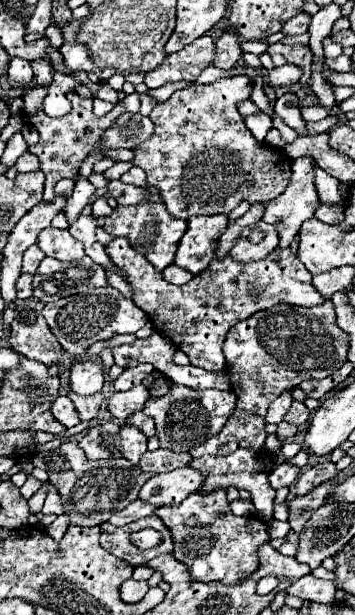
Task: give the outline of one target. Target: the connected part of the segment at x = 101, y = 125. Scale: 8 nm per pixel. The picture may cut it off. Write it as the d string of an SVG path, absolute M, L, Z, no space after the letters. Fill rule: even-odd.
M37 58L37 60L31 62L31 66L33 66L33 74L35 74L33 80L37 82L37 86L25 90L25 94L23 94L23 102L25 102L23 116L25 116L25 122L29 122L39 132L39 142L35 146L29 146L29 152L39 158L39 168L43 170L43 174L47 178L45 180L43 202L53 202L53 198L55 198L53 186L61 178L77 178L81 162L87 158L89 152L93 152L97 148L97 144L103 138L105 130L111 128L115 124L115 120L123 112L139 112L139 94L125 96L125 100L121 100L119 104L115 104L115 108L113 108L111 114L99 118L99 116L93 114L91 98L81 98L79 94L71 92L71 90L75 90L79 86L71 76L65 76L65 74L59 74L59 72L53 74L53 66L51 66L51 62L47 58ZM51 82L57 88L61 88L63 92L67 92L67 98L71 100L71 112L67 116L63 116L63 118L49 118L47 114L43 114L43 98L47 96L47 86Z

